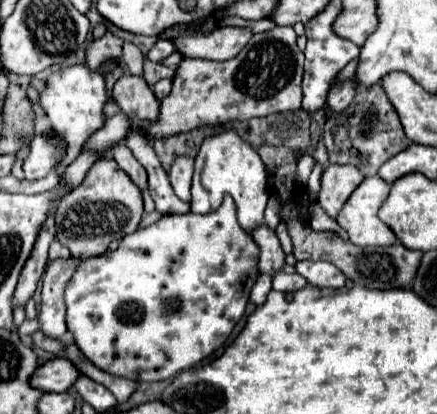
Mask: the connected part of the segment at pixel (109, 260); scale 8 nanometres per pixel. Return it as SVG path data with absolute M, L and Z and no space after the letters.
M225 196L225 204L221 204L221 208L217 212L211 212L209 216L197 216L197 214L189 214L189 216L165 216L159 222L151 224L145 230L137 230L133 234L129 234L129 238L125 242L119 244L117 250L107 250L103 256L91 256L85 258L77 264L77 270L73 274L73 278L69 280L67 288L65 288L65 320L67 320L67 330L71 332L75 344L81 348L81 352L101 370L113 374L113 376L121 376L121 378L129 378L129 380L137 380L137 382L157 382L157 380L167 380L173 374L191 368L195 364L199 364L203 358L207 358L209 354L213 354L217 348L223 346L223 342L229 338L231 330L235 328L235 324L241 320L245 306L249 302L249 290L251 290L251 276L253 282L259 276L257 272L257 244L253 244L251 234L247 234L239 222L237 222L237 208L233 204L233 200L229 200Z

